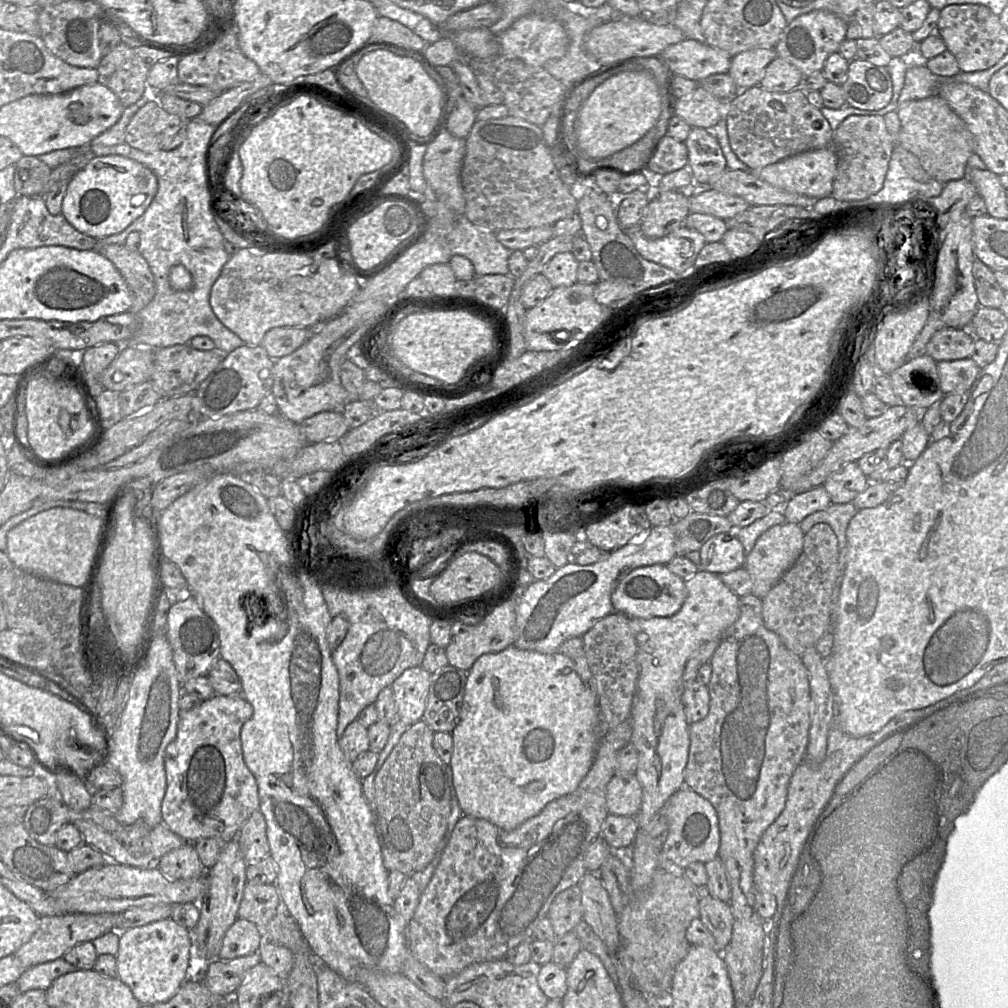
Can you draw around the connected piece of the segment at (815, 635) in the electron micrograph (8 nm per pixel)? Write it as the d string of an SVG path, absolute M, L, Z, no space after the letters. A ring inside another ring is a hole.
M826 523L814 525L805 535L803 550L792 567L762 598L765 626L779 636L784 645L801 657L830 631L831 597L838 576L838 540Z

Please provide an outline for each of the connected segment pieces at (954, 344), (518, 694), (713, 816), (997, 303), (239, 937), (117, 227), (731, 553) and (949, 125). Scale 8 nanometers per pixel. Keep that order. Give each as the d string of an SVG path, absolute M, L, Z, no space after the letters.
M944 327L934 333L926 346L926 354L936 362L971 357L975 337L968 328Z
M511 645L500 652L481 655L468 671L461 717L451 734L453 736L453 754L450 766L453 771L453 782L458 802L463 814L485 819L503 830L511 831L527 819L540 813L549 802L576 790L587 775L594 762L599 744L598 701L595 694L577 673L572 658L560 651L541 653Z
M688 787L676 791L661 810L668 822L668 836L662 846L661 855L685 869L694 862L703 864L718 857L720 832L718 814L712 804Z
M975 258L973 276L979 306L999 309L1002 305L1005 291L995 278L995 272L980 259Z
M238 917L224 935L220 960L232 960L258 952L265 938L262 931L249 920Z
M120 155L97 156L70 180L61 214L79 232L101 239L122 232L139 218L157 191L157 177L145 165Z
M735 530L711 537L699 550L699 570L725 574L744 567L745 553Z
M935 94L921 100L912 100L899 105L896 112L901 122L897 143L919 159L921 165L932 179L946 184L949 181L965 177L967 160L975 152L975 138L965 122L950 108L942 97Z

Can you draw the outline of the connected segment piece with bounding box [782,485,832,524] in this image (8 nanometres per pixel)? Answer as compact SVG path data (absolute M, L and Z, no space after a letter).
M821 485L794 495L782 507L786 522L800 524L807 516L825 510L831 504L826 489Z

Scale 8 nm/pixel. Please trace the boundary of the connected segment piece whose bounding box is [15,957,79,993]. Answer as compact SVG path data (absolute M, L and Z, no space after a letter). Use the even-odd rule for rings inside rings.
M61 957L28 968L21 974L15 984L20 993L33 989L47 990L58 977L77 970L79 969Z

